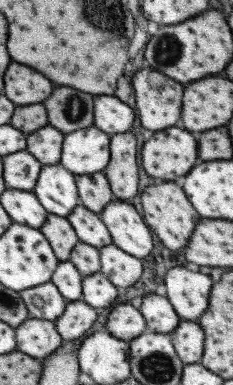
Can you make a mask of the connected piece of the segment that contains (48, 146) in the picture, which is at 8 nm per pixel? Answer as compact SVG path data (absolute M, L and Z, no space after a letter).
M41 127L27 135L27 147L25 151L31 153L41 165L55 165L60 159L59 147L61 147L63 135L53 127Z

